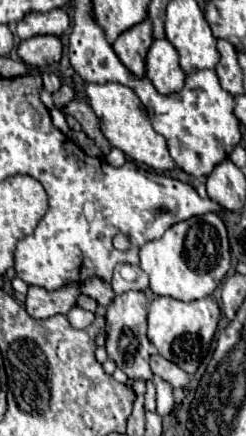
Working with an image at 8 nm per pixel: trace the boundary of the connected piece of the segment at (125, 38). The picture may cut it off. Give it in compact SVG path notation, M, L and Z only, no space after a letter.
M145 17L135 27L123 31L117 41L113 43L113 49L121 63L137 77L145 75L145 57L153 43L153 27L151 19Z

